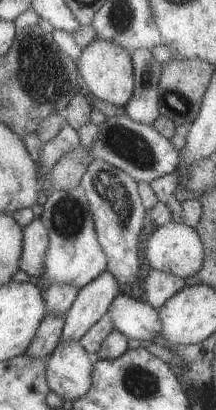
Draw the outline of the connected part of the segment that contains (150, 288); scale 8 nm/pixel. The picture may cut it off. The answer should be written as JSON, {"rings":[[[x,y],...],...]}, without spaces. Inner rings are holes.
{"rings":[[[149,268],[142,282],[143,300],[158,309],[170,296],[187,284],[184,279]]]}

